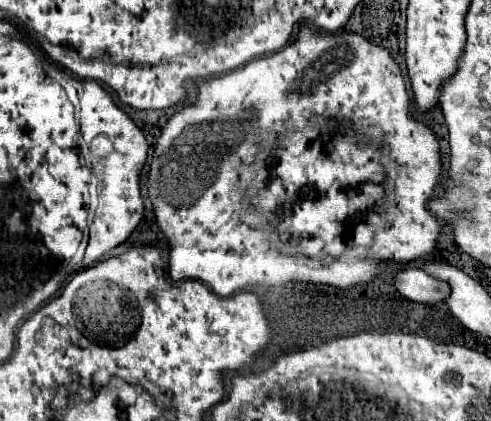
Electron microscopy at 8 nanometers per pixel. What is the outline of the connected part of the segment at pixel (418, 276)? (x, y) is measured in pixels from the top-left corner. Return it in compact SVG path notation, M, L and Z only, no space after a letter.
M402 268L394 276L396 290L414 302L442 302L448 296L448 286L416 268Z

